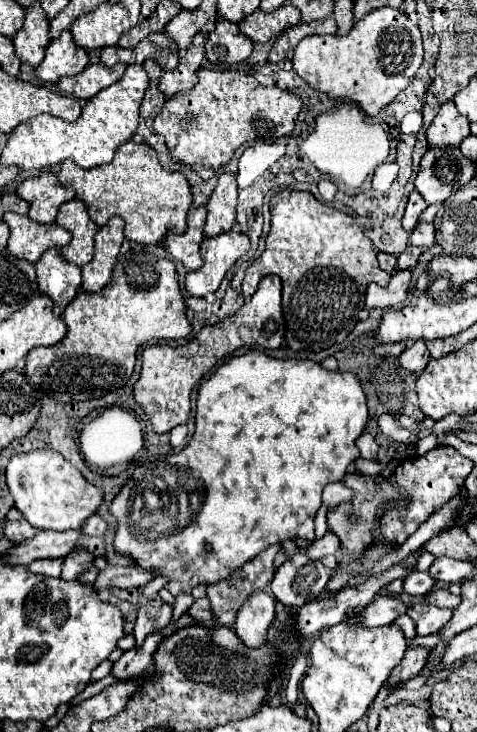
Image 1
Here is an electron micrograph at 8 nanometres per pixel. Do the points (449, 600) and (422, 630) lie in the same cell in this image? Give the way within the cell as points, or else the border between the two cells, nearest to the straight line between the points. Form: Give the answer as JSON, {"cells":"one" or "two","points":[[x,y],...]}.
{"cells":"two","points":[[425,602],[434,604],[435,606],[441,608],[450,608],[451,610],[453,610]]}

